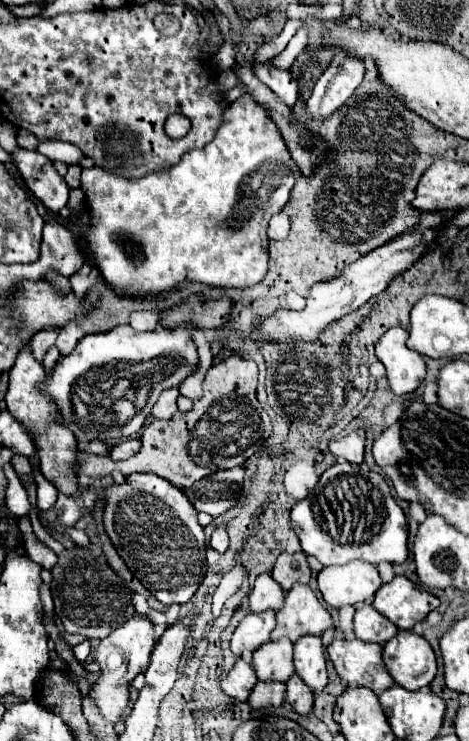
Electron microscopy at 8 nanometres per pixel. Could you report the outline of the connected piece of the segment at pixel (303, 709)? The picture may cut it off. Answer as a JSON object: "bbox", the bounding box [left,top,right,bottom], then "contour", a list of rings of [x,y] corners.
{"bbox":[286,673,314,715],"contour":[[[294,673],[294,675],[286,681],[286,699],[290,701],[290,705],[294,707],[296,713],[308,715],[308,713],[312,711],[314,691],[312,691],[310,687],[306,687],[306,683]]]}

